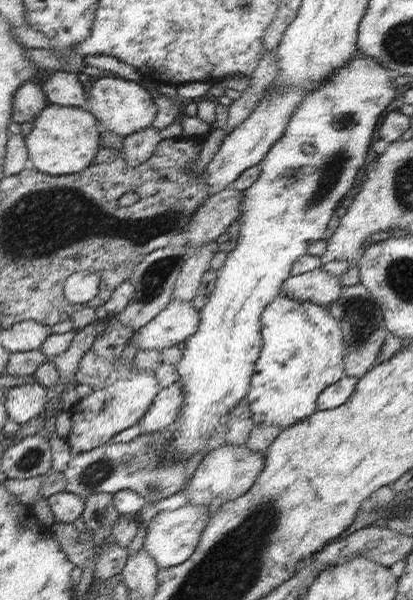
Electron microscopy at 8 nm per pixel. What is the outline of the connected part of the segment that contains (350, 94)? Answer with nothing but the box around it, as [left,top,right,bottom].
[173,50,397,460]

